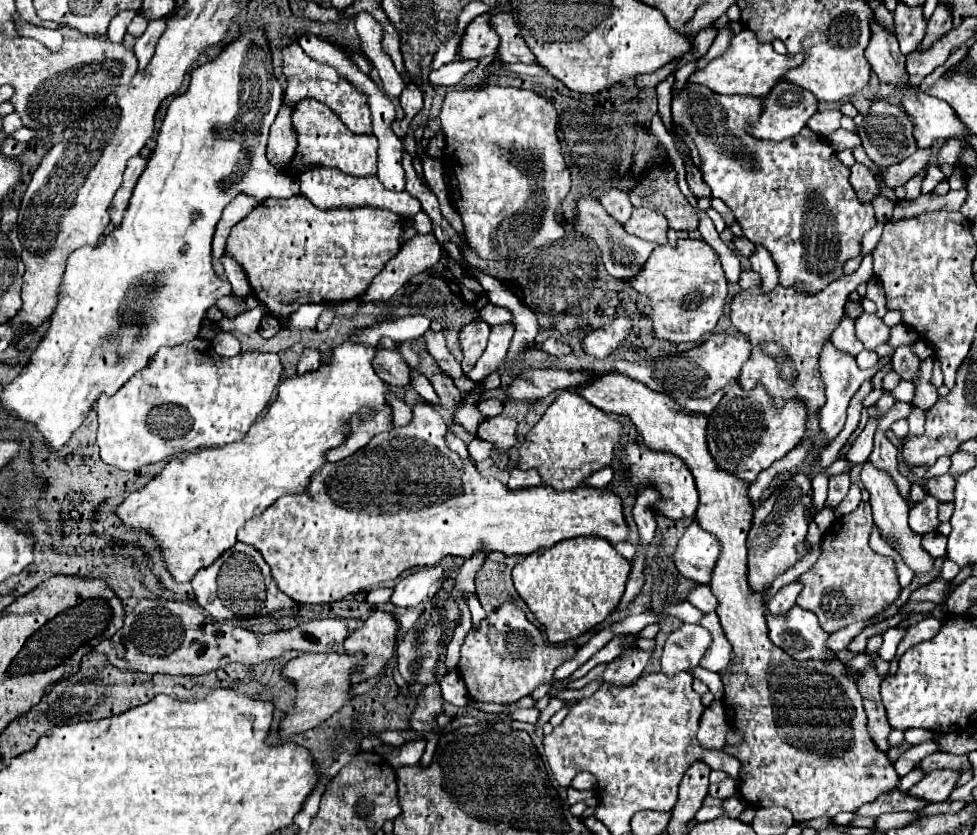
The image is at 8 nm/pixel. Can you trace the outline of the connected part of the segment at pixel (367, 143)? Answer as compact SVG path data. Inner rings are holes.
M301 99L293 105L291 113L293 127L299 135L299 145L285 173L299 177L309 167L335 167L345 173L375 175L377 173L377 139L375 135L357 135L347 129L347 125L323 103L315 99Z

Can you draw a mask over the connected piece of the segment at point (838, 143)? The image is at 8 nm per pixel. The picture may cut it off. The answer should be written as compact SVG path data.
M839 128L830 134L827 137L827 141L835 152L862 147L862 141L859 136L843 128Z

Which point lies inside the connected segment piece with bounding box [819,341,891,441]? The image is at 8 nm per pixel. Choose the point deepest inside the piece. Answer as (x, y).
(842, 377)

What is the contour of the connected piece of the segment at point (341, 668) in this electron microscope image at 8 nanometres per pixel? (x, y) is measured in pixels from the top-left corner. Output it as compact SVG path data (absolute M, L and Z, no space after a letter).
M303 653L291 659L283 667L283 675L297 683L295 707L281 721L281 739L289 739L293 733L303 733L327 721L333 713L349 705L355 695L351 693L351 671L365 659L363 653Z

